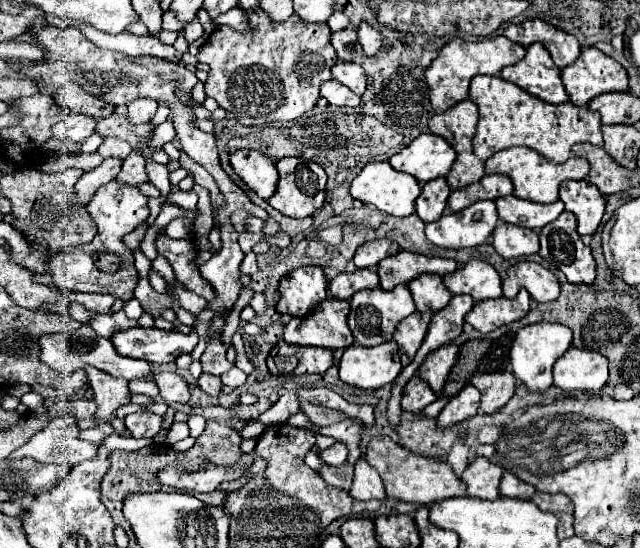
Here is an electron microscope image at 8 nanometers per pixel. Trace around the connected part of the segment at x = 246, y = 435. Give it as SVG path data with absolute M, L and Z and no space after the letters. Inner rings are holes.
M251 420L247 423L245 428L241 432L241 437L243 439L249 439L249 438L254 438L256 439L263 433L265 430L265 426L260 423L258 420Z

